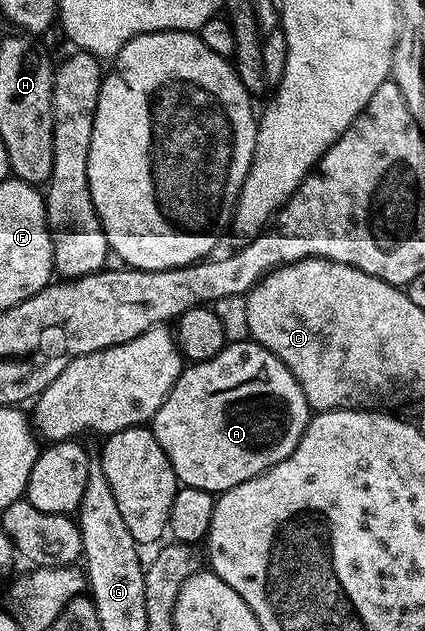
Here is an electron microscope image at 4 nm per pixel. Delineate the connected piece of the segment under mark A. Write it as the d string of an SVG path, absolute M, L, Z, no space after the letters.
M247 339L225 344L218 355L205 361L189 364L181 369L180 378L176 380L174 387L166 395L162 407L158 407L158 411L152 417L150 428L154 439L158 439L158 447L162 447L162 451L166 451L166 459L170 459L170 467L181 486L189 485L195 489L219 495L226 492L230 487L238 487L238 483L246 483L246 479L254 479L258 475L262 475L267 469L282 463L282 459L289 457L294 451L294 447L298 447L298 439L302 439L302 435L306 431L309 416L310 406L306 395L302 391L298 379L294 379L294 375L286 367L286 363L282 363L282 359L275 357L270 350L262 347L258 342Z

